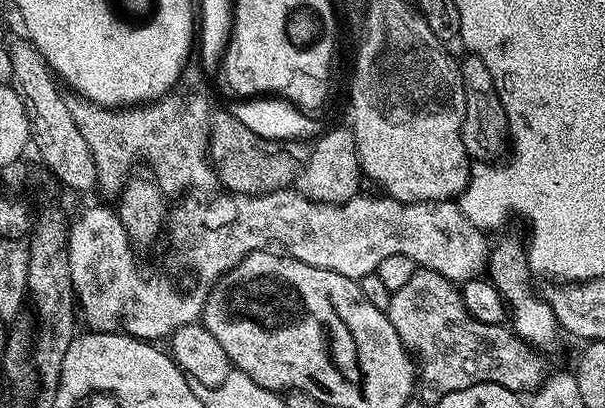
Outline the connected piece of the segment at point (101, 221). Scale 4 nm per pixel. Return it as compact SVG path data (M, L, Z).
M295 189L266 192L262 195L239 195L231 193L221 193L213 199L207 199L204 193L188 193L179 200L180 203L176 208L174 206L167 212L166 218L166 237L168 235L168 271L172 275L163 275L160 271L152 271L147 275L140 268L140 263L136 260L133 244L130 242L126 228L123 227L117 212L110 206L92 207L80 220L71 224L68 233L68 260L70 261L70 273L72 274L72 288L76 291L76 302L78 304L79 314L82 316L82 323L88 331L111 331L113 333L124 332L132 335L136 339L147 339L149 341L160 341L160 338L171 336L173 331L177 331L182 325L195 323L203 316L204 300L208 292L212 290L213 285L220 280L221 275L225 275L238 261L242 261L250 253L255 251L275 251L281 255L289 255L292 259L302 261L306 265L314 265L318 269L330 269L334 273L342 273L342 277L350 277L357 281L364 275L370 275L376 272L378 265L382 265L385 257L410 257L417 268L433 271L442 277L446 277L453 285L463 285L467 279L477 278L487 268L488 253L490 243L487 243L485 232L479 231L466 217L460 212L459 206L452 201L441 201L438 203L403 203L391 197L381 197L379 194L367 195L361 193L356 198L346 201L345 203L316 203L312 199L307 199Z

